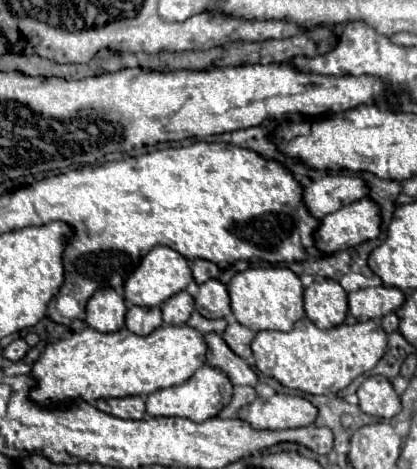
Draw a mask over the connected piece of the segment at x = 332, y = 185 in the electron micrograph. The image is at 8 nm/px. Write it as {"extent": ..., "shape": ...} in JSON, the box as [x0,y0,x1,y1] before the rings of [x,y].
{"extent":[303,174,369,218],"shape":[[[335,174],[305,184],[303,200],[315,218],[323,218],[369,194],[369,186],[359,176]]]}

